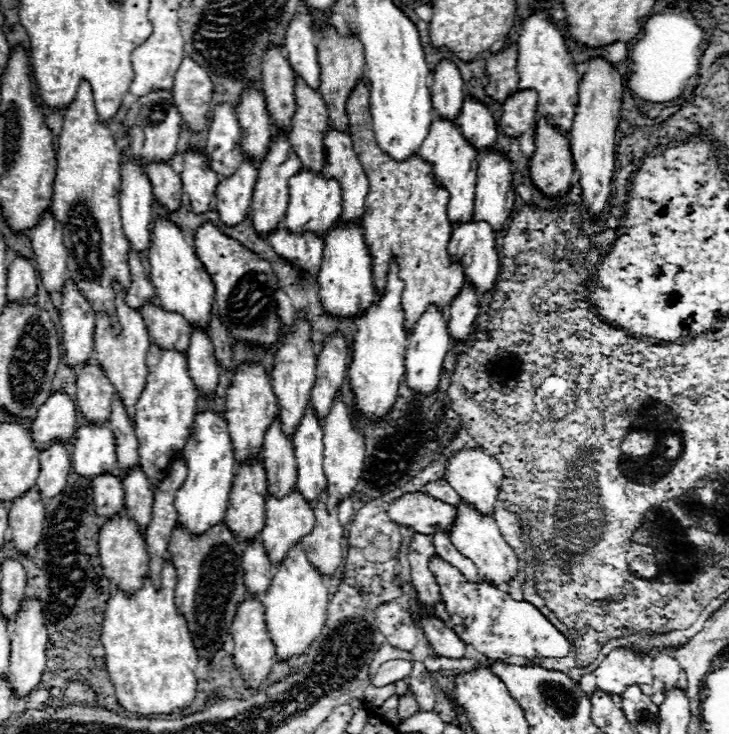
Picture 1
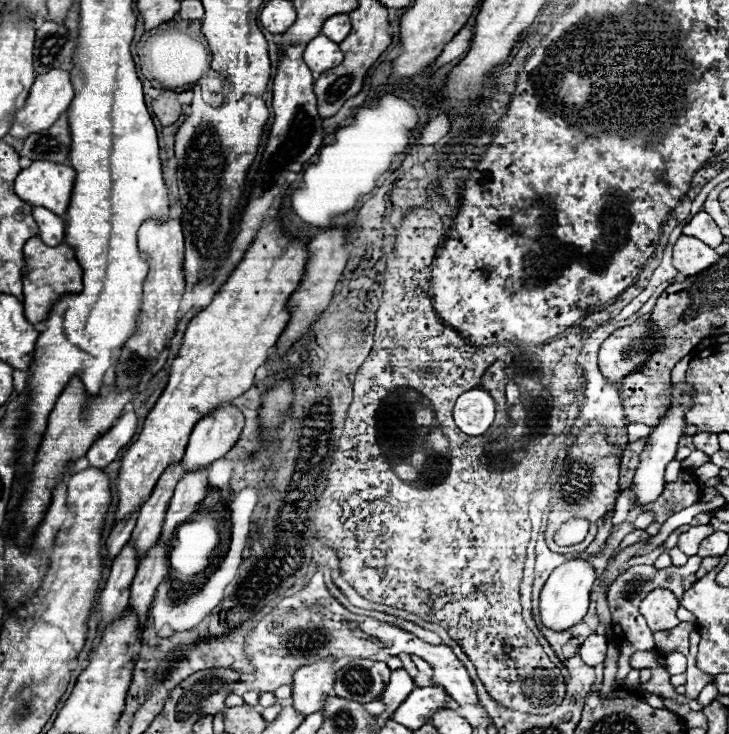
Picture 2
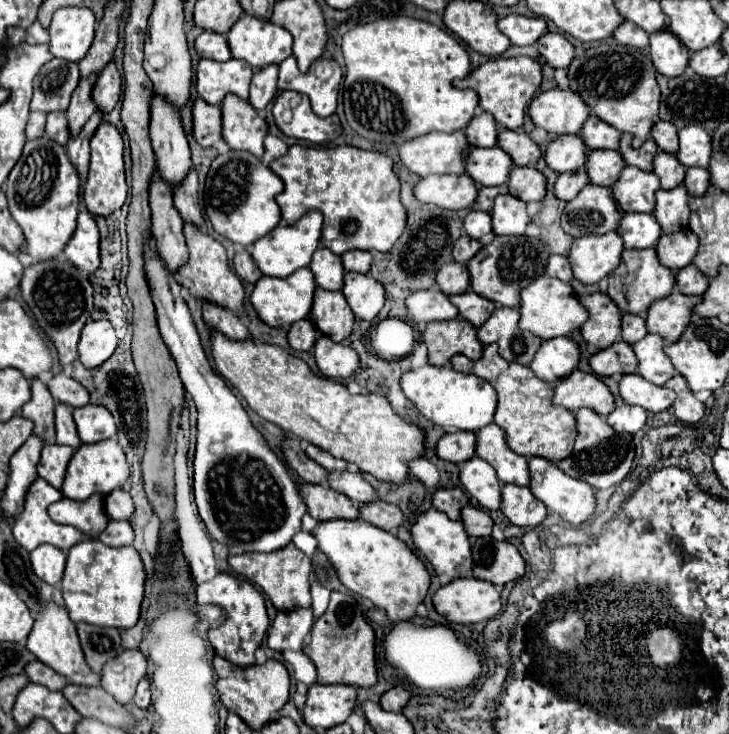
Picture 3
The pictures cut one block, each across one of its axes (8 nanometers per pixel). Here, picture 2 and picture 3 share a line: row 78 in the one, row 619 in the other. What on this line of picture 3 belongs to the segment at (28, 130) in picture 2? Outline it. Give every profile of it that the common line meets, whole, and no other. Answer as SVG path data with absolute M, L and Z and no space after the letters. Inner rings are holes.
M50 604L50 608L46 608L46 612L40 612L34 620L34 628L28 636L26 648L46 666L54 668L58 674L62 674L70 684L78 684L78 686L96 686L100 682L100 676L88 668L82 648L80 648L80 640L76 634L76 624L68 618L68 610L66 608L58 608L58 604Z

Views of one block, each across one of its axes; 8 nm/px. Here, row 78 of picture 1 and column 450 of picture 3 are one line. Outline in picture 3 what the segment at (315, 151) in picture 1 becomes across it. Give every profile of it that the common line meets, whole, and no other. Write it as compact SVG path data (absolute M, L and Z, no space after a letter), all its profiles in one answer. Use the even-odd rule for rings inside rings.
M472 290L458 296L450 296L450 302L458 308L458 316L474 324L474 328L480 328L496 308L490 300L478 296Z

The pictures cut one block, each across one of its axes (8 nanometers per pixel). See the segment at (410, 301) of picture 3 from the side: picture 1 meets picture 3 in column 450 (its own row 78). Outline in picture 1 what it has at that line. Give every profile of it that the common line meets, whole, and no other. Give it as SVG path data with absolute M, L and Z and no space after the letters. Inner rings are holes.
M308 8L298 12L290 22L284 38L284 50L292 70L302 76L306 84L312 84L312 88L318 90L320 66L316 52L316 28Z

